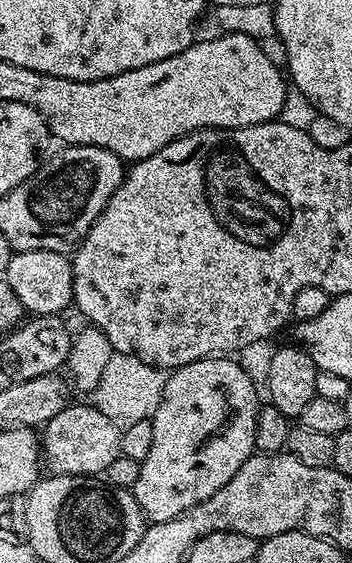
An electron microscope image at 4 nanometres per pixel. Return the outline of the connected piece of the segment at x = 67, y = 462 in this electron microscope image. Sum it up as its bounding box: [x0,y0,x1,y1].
[41,402,121,476]

